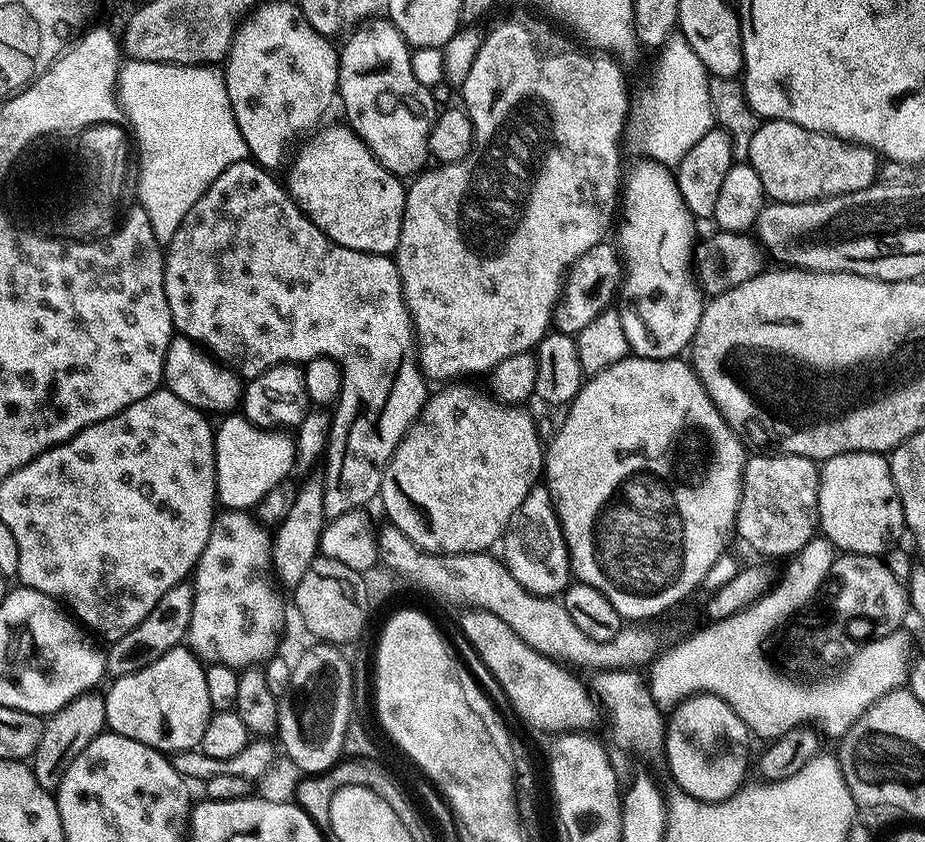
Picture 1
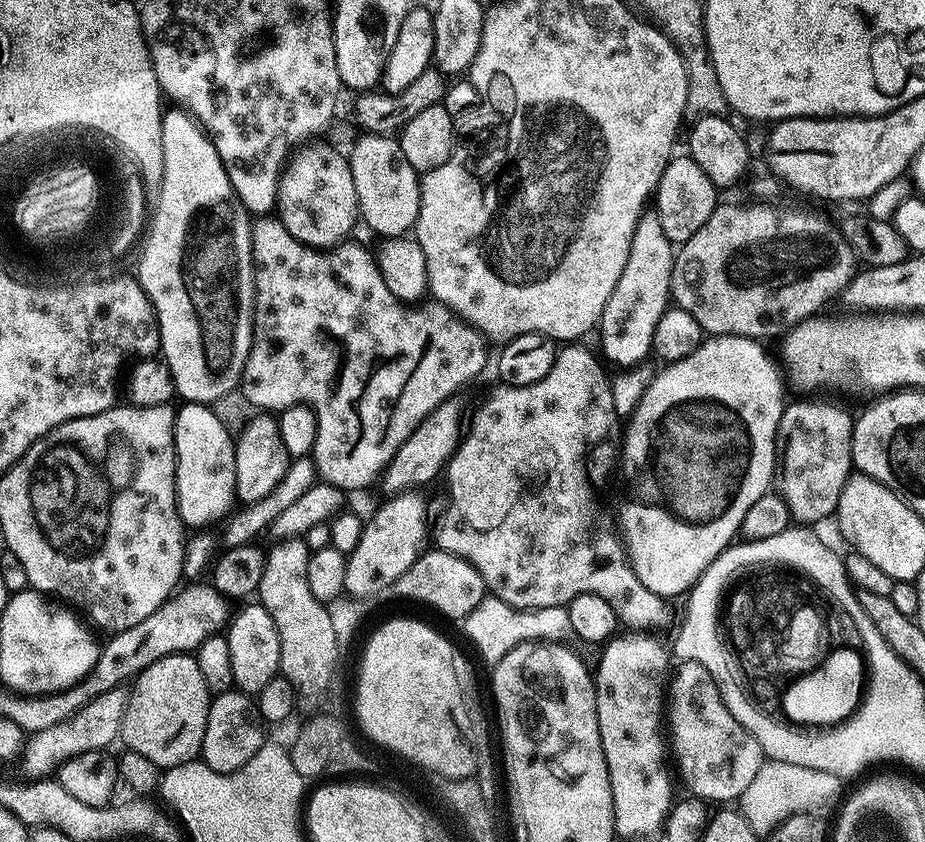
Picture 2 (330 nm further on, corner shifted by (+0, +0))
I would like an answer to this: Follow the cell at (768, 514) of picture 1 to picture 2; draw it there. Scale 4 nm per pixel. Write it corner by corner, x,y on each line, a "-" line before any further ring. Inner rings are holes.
812,398
800,400
798,404
789,403
780,419
778,475
774,488
785,500
791,519
797,525
815,526
835,513
842,486
846,486
849,476
853,475
854,416
844,408
818,404

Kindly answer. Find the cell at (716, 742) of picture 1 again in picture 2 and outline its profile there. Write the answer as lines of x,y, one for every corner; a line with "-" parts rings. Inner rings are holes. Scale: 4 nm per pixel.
693,660
683,661
680,669
673,671
670,683
666,688
666,720
672,723
672,736
670,732
670,752
676,755
676,768
684,779
693,797
705,802
712,800
739,801
740,796
754,782
754,774
758,774
760,767
766,762
764,751
754,742
754,738
726,710
726,702
722,702
722,694
718,694
718,686
710,674
706,674
706,666
698,666

